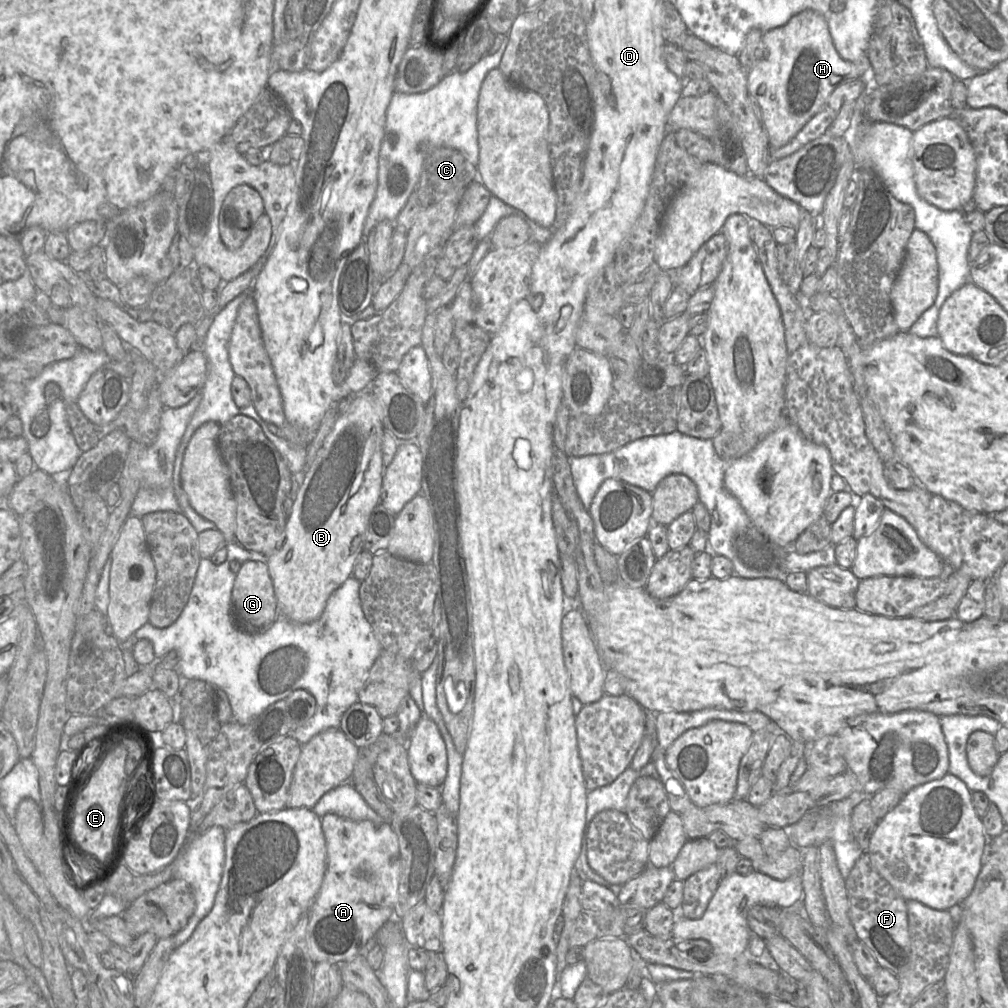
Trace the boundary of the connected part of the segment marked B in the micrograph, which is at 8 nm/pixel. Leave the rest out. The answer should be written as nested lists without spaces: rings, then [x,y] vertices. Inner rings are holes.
[[[361,392],[355,394],[352,397],[352,400],[347,409],[344,412],[341,412],[337,417],[331,432],[325,438],[324,443],[319,449],[315,459],[304,473],[304,479],[298,489],[297,497],[292,508],[292,513],[286,522],[285,539],[282,545],[267,557],[267,566],[270,577],[272,579],[274,593],[277,600],[278,614],[283,615],[292,622],[305,624],[317,620],[323,613],[330,595],[353,574],[355,560],[363,550],[364,532],[366,530],[369,516],[374,507],[380,503],[382,478],[385,469],[382,462],[383,431],[383,425],[379,420],[379,417],[374,409],[373,402],[368,393]]]

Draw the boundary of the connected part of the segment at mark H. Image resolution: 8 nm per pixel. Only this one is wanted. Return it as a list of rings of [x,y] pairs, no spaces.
[[[804,10],[794,15],[785,25],[763,32],[754,65],[746,72],[746,78],[748,92],[758,108],[769,144],[772,148],[780,148],[823,108],[836,87],[854,79],[867,78],[869,73],[868,59],[860,64],[843,60],[834,47],[823,16],[813,10]]]

